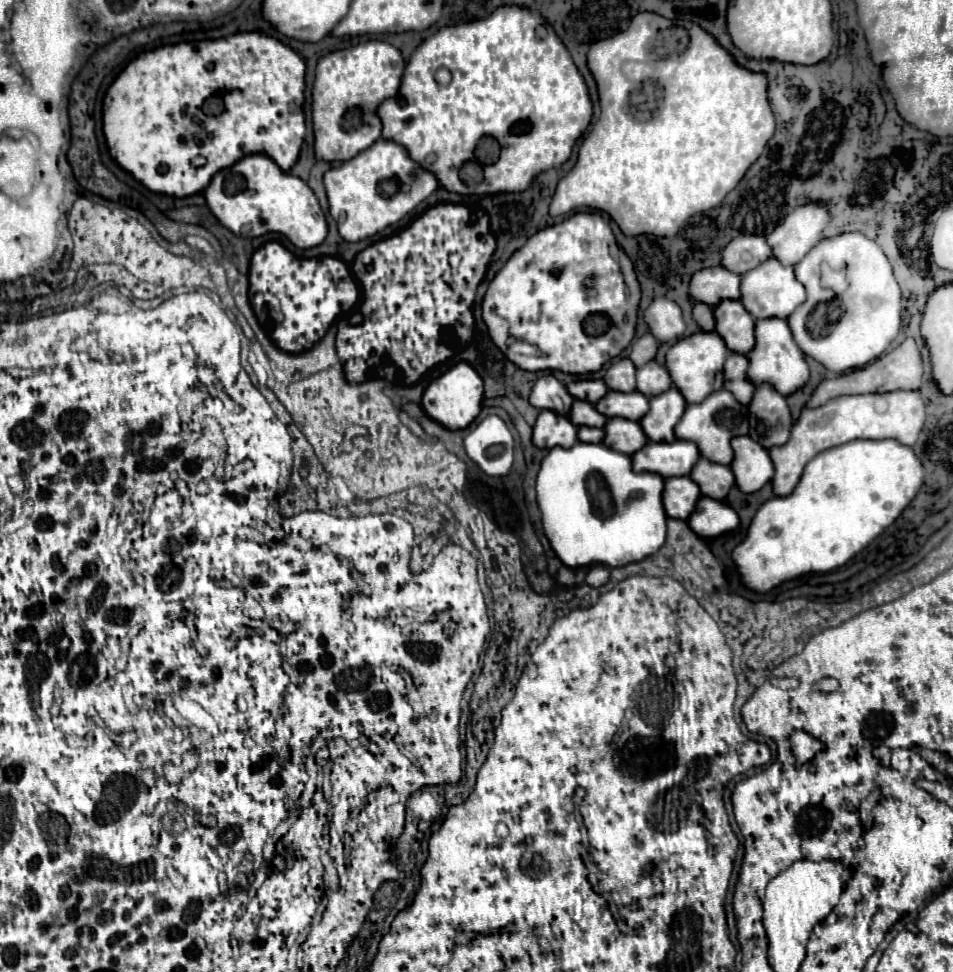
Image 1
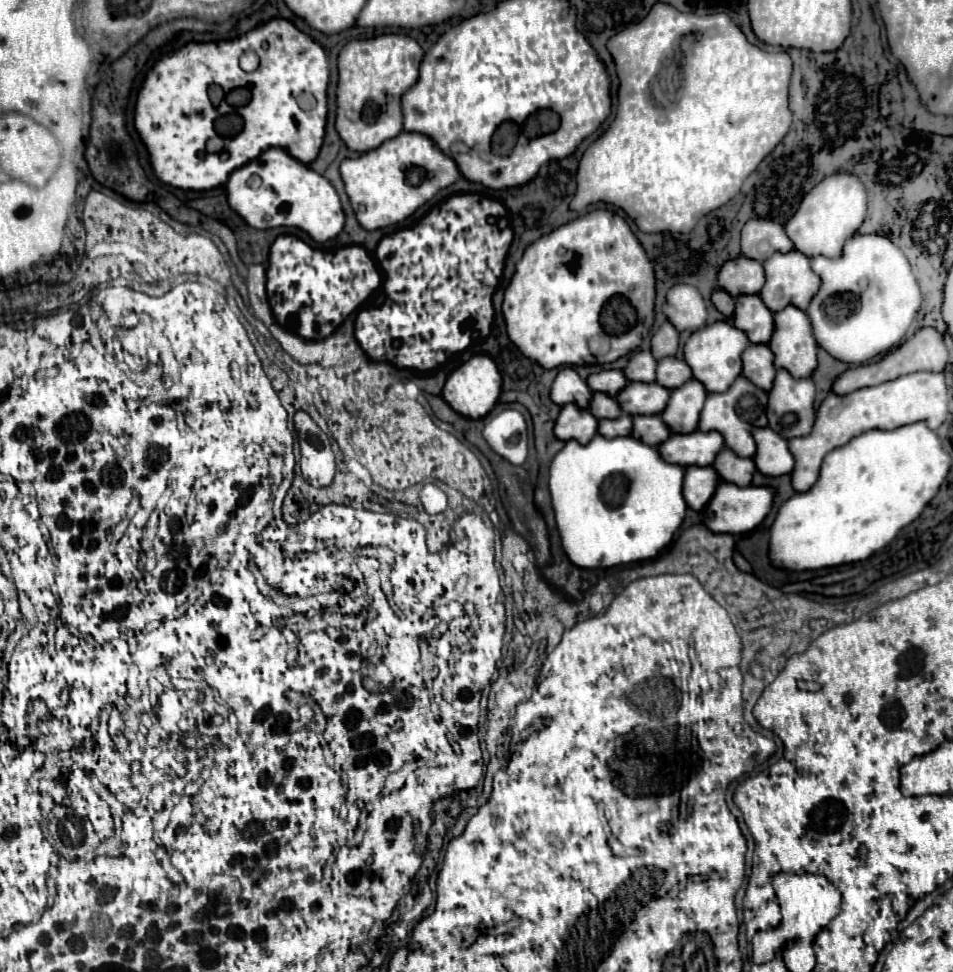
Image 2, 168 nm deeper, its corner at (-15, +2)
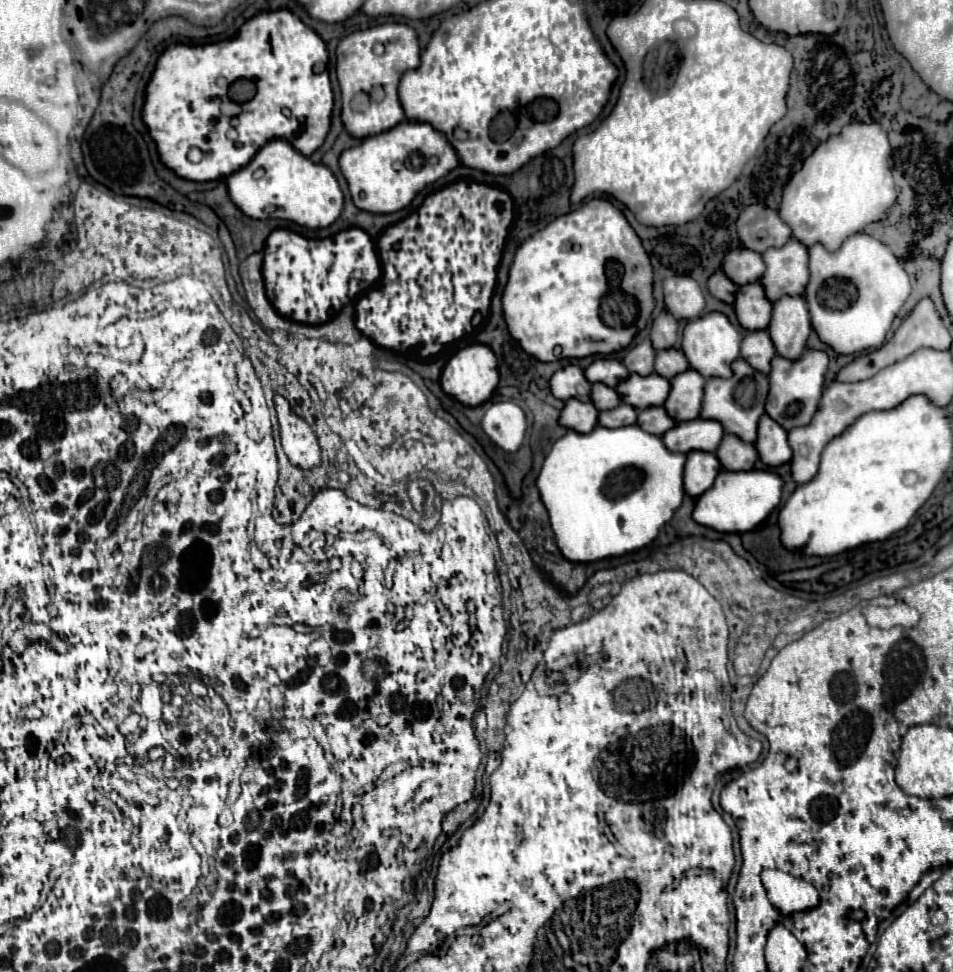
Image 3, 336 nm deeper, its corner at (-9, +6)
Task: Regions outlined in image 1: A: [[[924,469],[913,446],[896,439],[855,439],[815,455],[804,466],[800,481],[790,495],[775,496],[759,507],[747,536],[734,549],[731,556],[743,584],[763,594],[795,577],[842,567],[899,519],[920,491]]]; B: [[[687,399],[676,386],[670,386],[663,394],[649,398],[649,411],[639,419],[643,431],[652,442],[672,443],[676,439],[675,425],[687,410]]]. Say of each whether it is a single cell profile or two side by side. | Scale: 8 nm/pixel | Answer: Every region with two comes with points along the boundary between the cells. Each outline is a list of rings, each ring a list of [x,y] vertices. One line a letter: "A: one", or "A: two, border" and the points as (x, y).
A: one
B: one

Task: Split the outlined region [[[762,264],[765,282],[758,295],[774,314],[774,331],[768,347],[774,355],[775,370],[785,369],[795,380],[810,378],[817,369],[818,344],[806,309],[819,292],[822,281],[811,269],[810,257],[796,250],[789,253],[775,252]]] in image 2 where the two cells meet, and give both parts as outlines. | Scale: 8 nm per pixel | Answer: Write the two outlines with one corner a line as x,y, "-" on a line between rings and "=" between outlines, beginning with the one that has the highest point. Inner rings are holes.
791,250
789,253
775,252
762,262
764,267
765,282
763,288
758,293
763,304
769,308
773,314
786,309
789,305
794,305
797,309
806,311
813,297
819,292
822,281
810,266
810,257
806,257
799,251
=
794,305
774,314
774,331
768,347
774,355
775,370
785,369
795,380
810,378
817,369
818,344
814,339
809,316

